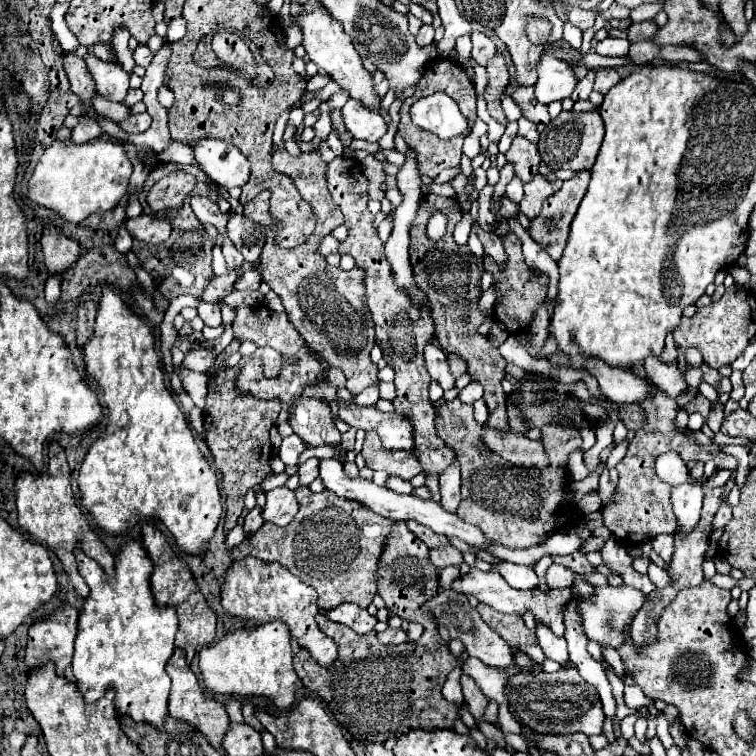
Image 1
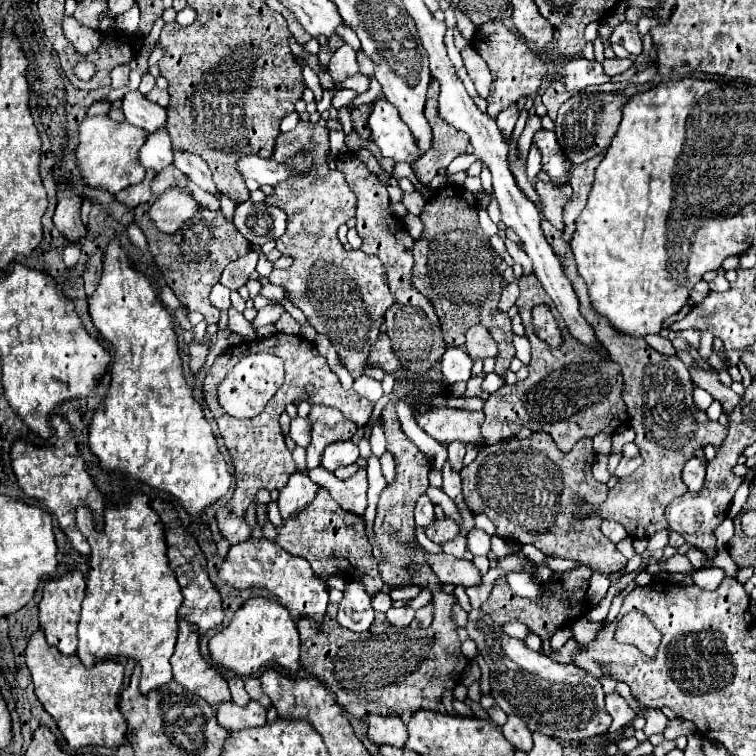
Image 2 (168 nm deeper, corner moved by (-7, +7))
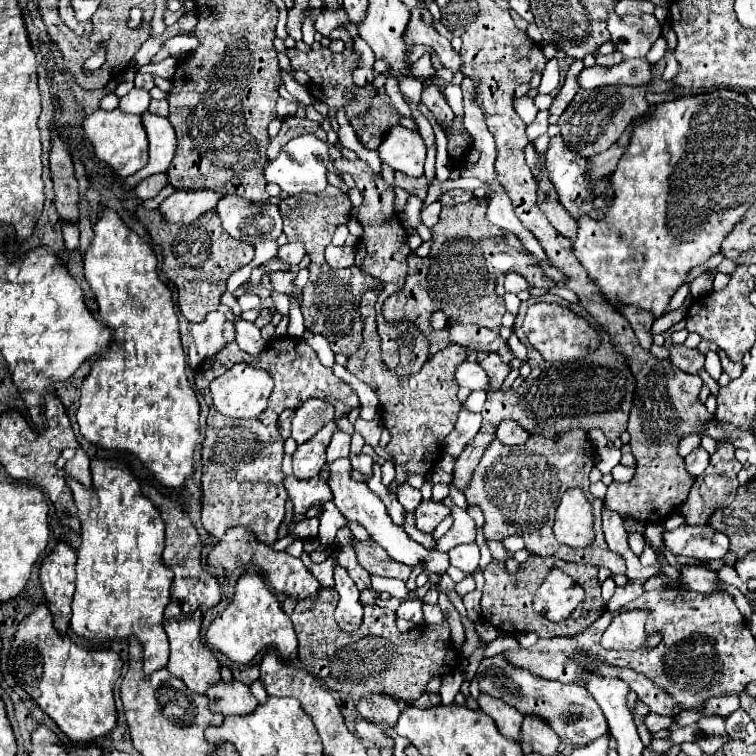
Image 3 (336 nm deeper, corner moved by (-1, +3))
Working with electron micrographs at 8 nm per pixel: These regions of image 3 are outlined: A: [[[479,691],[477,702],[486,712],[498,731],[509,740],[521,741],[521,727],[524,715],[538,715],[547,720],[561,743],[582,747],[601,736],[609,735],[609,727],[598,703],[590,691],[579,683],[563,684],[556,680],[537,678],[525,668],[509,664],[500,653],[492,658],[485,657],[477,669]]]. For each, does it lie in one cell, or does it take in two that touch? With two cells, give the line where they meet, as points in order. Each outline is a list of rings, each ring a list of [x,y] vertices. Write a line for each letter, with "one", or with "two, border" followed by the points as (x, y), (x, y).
A: two, border (481, 693), (485, 692), (503, 699), (523, 715)

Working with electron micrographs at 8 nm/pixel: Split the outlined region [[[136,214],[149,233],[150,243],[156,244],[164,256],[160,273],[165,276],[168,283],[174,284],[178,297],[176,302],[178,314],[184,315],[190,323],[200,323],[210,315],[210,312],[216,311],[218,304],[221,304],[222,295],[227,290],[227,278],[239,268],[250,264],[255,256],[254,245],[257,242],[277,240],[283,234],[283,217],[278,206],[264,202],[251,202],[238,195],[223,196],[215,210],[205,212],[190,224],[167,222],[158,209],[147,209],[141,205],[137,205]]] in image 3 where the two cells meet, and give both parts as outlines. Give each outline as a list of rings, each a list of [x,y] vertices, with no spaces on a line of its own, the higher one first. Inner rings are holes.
[[[229,195],[218,202],[215,212],[224,230],[241,242],[256,245],[262,240],[277,240],[283,234],[283,217],[274,204]]]
[[[137,205],[136,214],[149,233],[150,243],[156,244],[164,256],[160,273],[168,283],[174,284],[178,314],[184,315],[190,323],[204,321],[221,304],[221,297],[227,290],[227,278],[250,264],[255,256],[254,245],[230,236],[215,210],[205,212],[190,224],[167,222],[158,209],[147,209],[141,205]]]

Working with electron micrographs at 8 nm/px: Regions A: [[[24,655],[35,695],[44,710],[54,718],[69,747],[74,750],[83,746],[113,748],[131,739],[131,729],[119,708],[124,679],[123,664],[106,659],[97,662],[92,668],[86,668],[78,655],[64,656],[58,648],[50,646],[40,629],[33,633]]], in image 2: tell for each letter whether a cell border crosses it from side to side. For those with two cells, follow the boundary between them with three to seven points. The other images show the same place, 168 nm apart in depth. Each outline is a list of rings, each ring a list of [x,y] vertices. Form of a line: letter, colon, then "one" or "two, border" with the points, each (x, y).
A: one

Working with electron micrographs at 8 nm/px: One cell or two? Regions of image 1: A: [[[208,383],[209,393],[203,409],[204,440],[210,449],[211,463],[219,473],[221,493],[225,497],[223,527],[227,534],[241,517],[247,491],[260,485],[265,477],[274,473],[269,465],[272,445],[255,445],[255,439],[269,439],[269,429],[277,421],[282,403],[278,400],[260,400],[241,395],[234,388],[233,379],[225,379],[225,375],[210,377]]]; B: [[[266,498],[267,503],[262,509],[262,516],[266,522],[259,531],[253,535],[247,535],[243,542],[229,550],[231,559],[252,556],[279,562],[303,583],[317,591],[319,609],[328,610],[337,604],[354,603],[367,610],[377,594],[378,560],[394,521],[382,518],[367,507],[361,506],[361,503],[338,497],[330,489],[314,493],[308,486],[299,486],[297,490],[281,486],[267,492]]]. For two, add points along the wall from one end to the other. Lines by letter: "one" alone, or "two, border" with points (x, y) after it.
A: one
B: two, border (295, 490), (299, 509), (292, 520), (284, 526), (266, 522)

